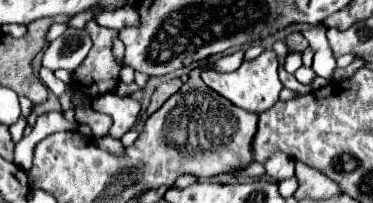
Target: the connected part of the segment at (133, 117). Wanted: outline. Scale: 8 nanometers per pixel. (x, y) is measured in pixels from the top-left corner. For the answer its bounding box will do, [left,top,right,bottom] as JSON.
[93,93,141,139]

